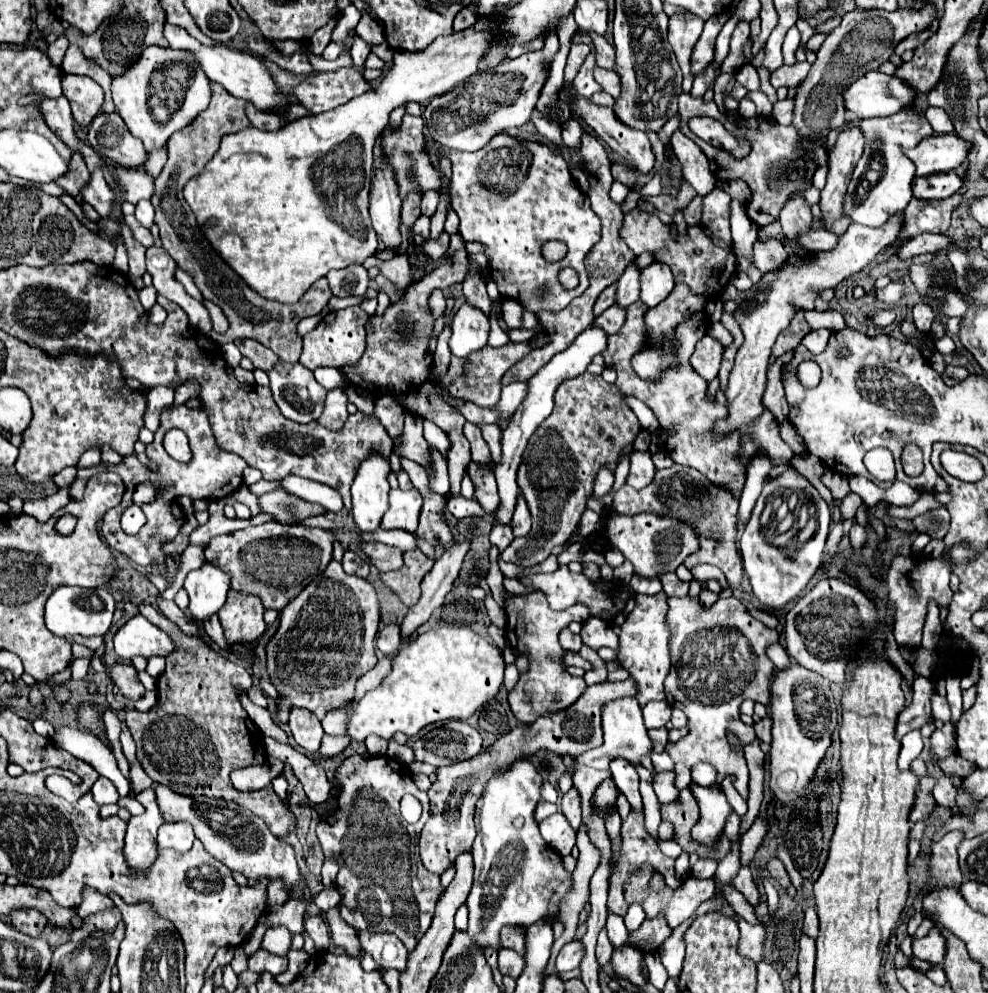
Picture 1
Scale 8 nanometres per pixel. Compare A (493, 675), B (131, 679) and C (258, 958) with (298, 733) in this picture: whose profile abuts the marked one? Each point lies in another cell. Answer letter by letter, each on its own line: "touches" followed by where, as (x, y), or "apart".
A: touches (322, 726)
B: apart
C: apart

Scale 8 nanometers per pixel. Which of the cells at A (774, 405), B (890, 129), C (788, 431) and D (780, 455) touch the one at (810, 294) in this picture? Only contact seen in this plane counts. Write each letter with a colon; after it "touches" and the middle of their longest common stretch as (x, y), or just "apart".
A: touches (765, 387)
B: touches (876, 227)
C: apart
D: touches (754, 420)

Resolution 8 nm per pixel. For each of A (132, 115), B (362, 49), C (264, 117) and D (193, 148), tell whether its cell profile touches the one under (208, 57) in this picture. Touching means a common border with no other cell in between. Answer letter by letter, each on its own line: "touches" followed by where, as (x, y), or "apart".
A: touches (195, 60)
B: apart
C: touches (262, 108)
D: touches (228, 91)

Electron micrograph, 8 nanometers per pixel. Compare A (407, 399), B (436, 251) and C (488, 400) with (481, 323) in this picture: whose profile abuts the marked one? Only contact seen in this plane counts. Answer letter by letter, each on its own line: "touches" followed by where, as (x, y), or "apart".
A: touches (459, 357)
B: apart
C: touches (476, 350)

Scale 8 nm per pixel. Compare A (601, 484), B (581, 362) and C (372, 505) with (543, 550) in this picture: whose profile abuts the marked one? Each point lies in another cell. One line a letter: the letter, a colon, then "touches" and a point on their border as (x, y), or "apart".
A: touches (597, 477)
B: touches (538, 426)
C: apart

